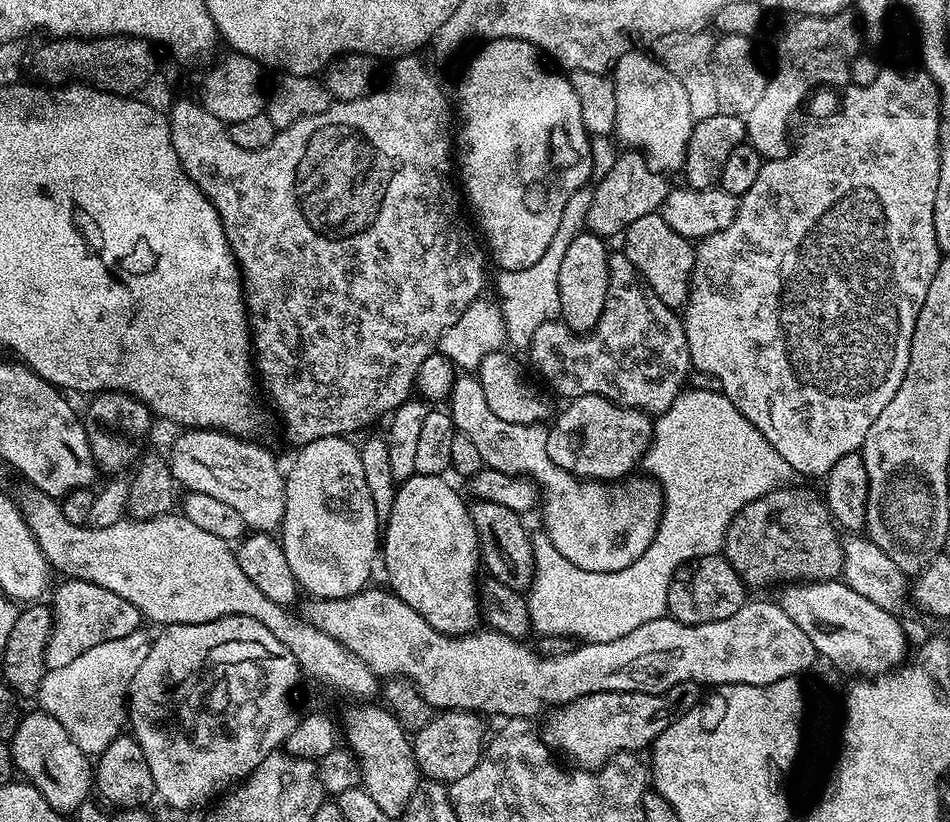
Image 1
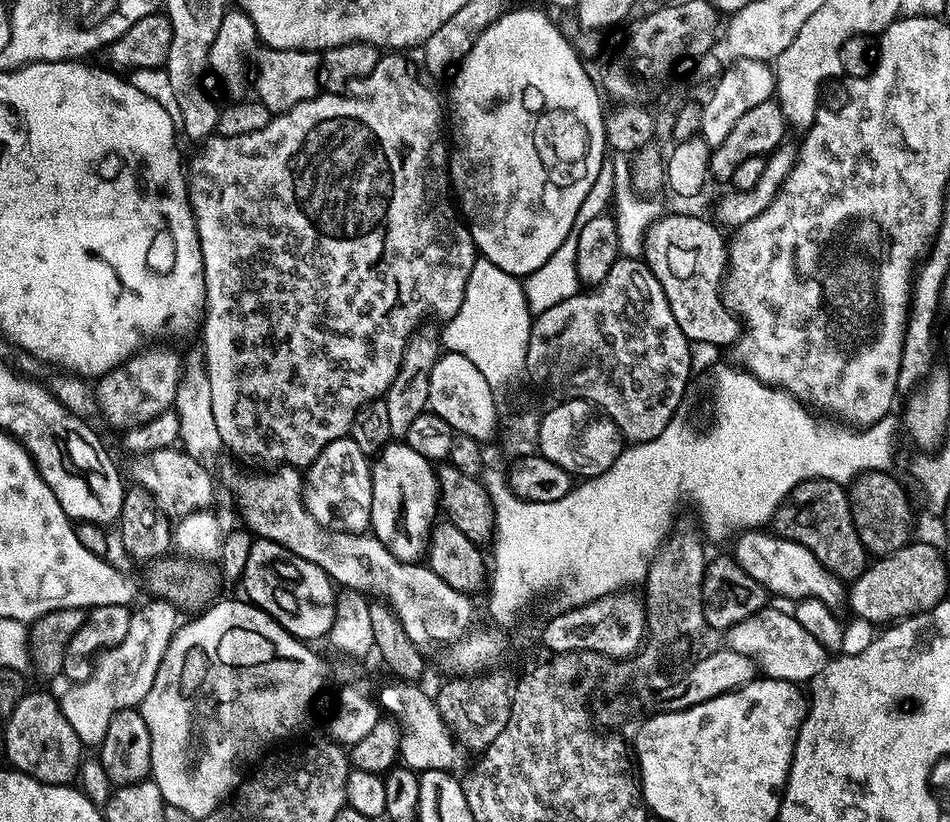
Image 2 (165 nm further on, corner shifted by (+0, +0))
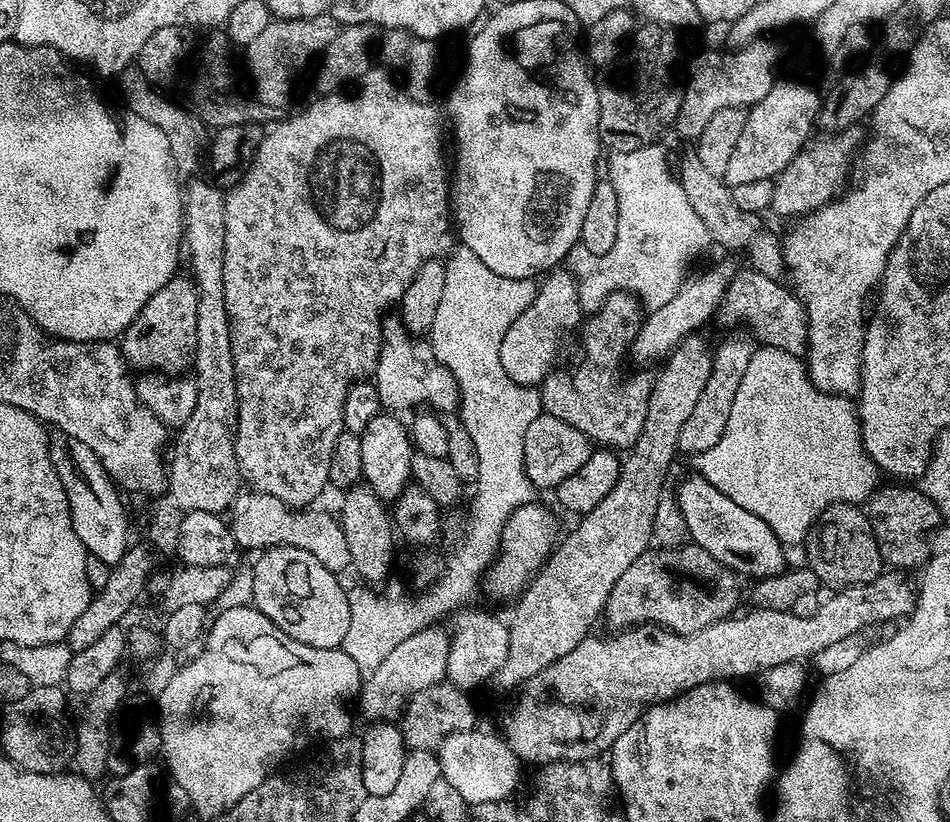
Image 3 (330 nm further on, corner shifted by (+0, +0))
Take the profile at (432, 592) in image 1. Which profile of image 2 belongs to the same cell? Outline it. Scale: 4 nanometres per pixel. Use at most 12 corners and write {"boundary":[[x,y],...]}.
{"boundary":[[406,442],[371,461],[370,532],[425,555],[440,502],[433,461]]}

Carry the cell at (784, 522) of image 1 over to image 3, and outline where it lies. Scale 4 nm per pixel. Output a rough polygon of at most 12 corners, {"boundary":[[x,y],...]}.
{"boundary":[[832,504],[809,532],[807,567],[828,590],[886,565],[868,513]]}

